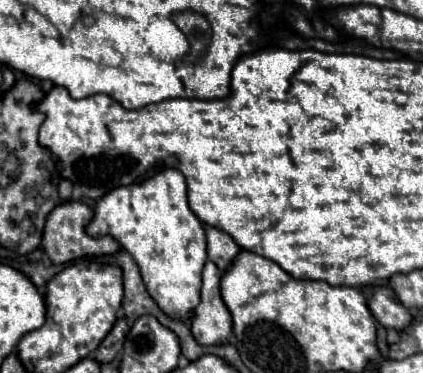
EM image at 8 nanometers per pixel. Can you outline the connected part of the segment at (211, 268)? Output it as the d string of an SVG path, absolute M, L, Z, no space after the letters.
M208 261L202 273L202 301L192 319L192 335L200 345L222 345L232 339L232 315L220 295L222 271Z

